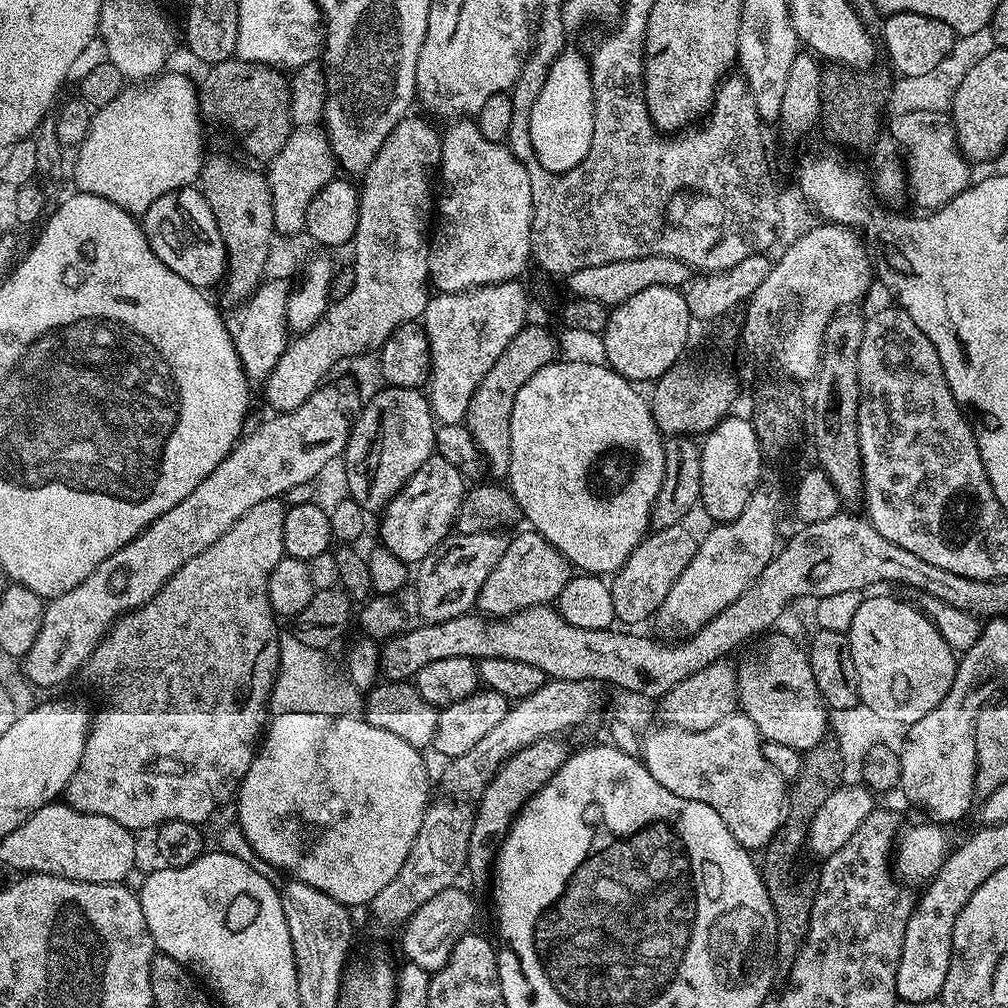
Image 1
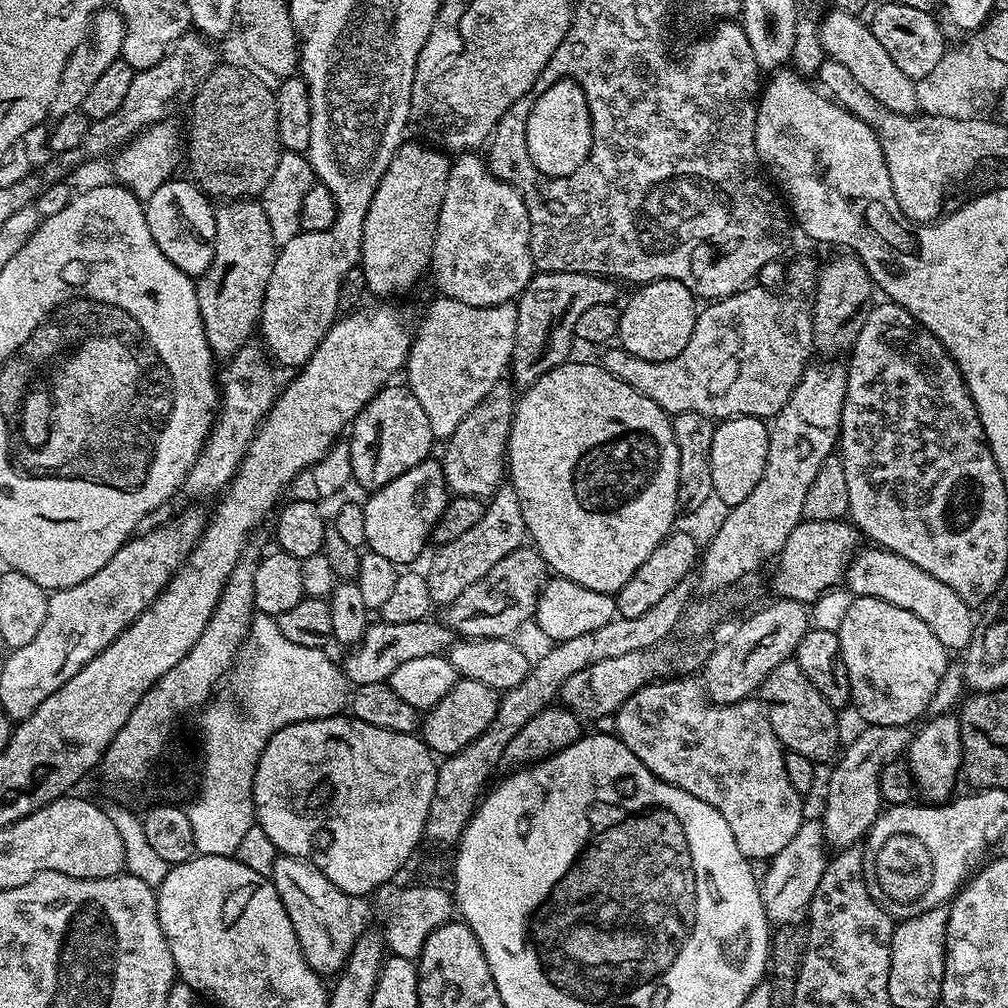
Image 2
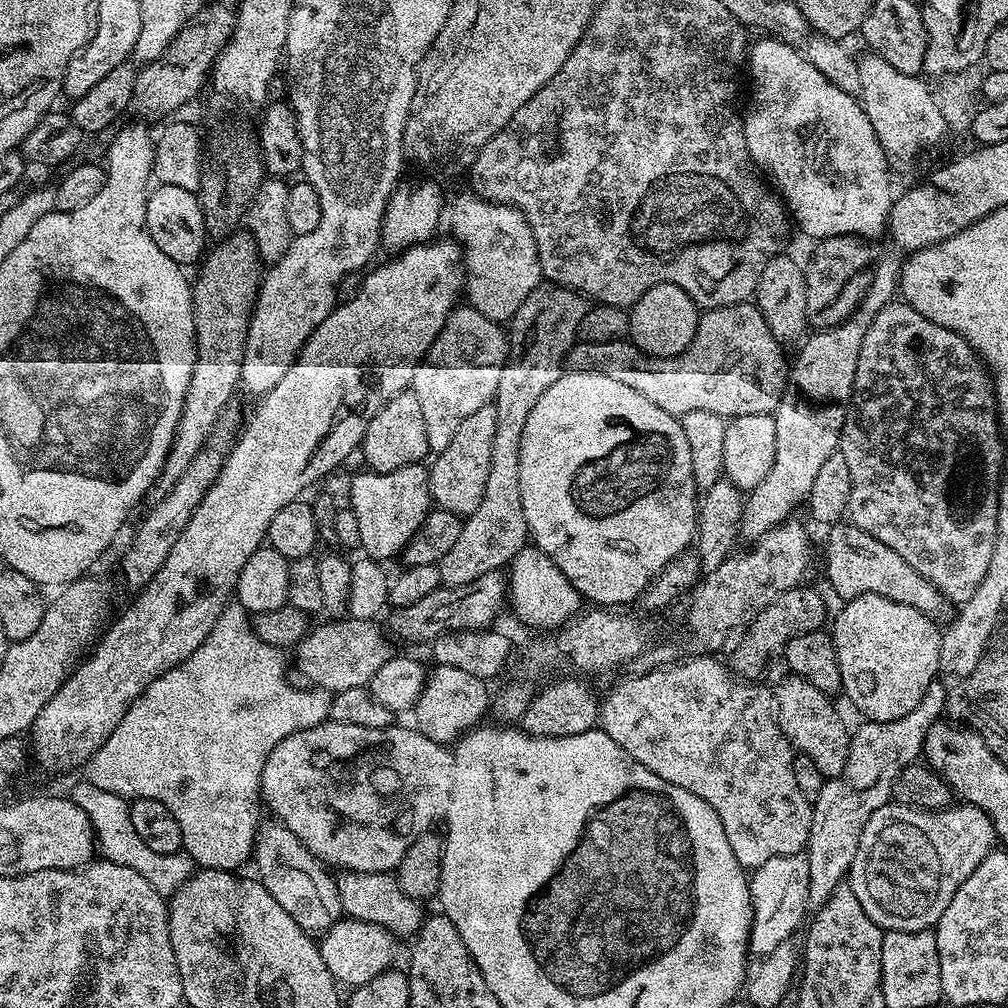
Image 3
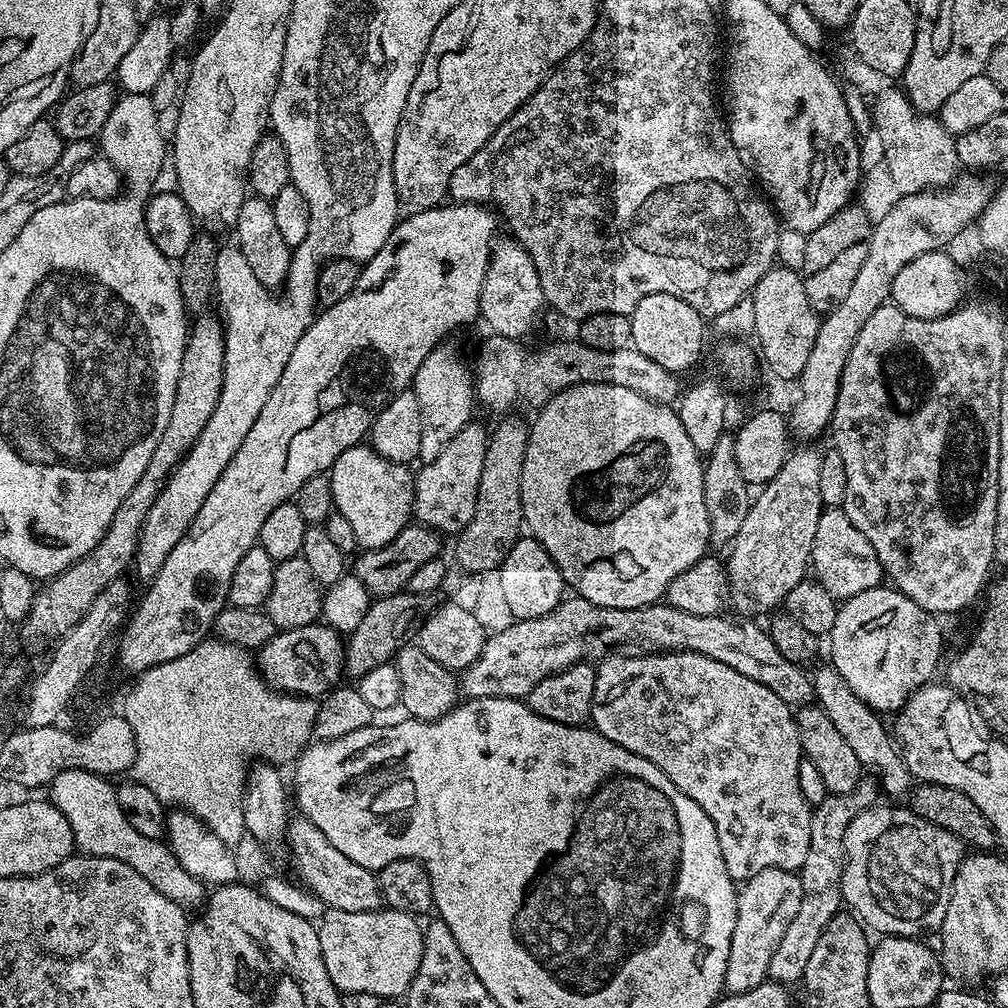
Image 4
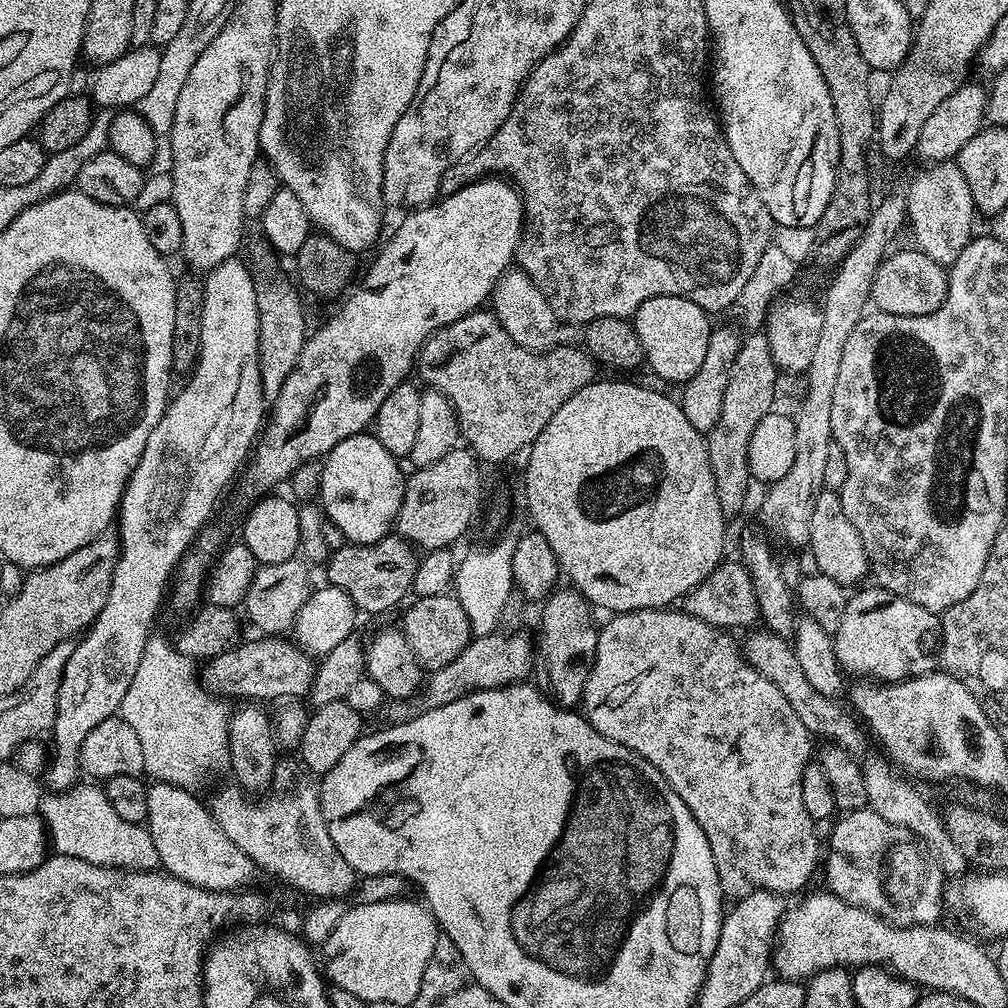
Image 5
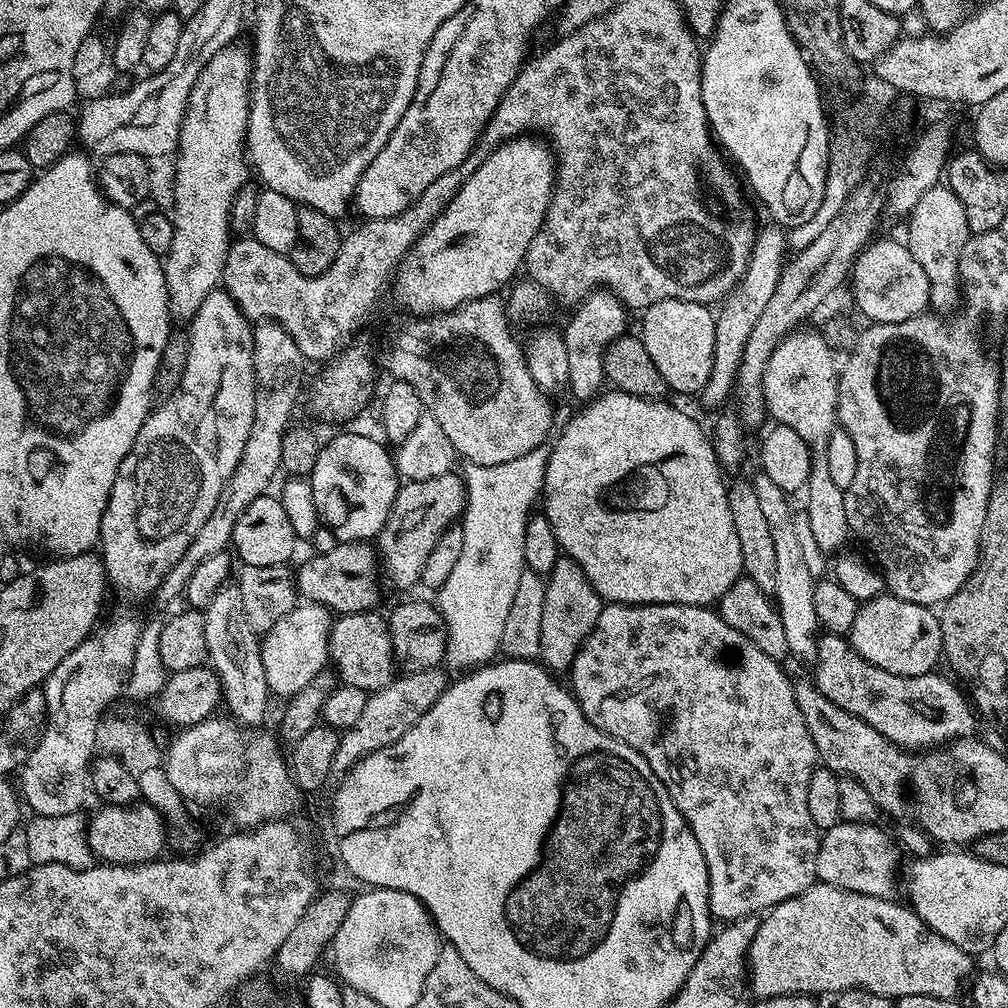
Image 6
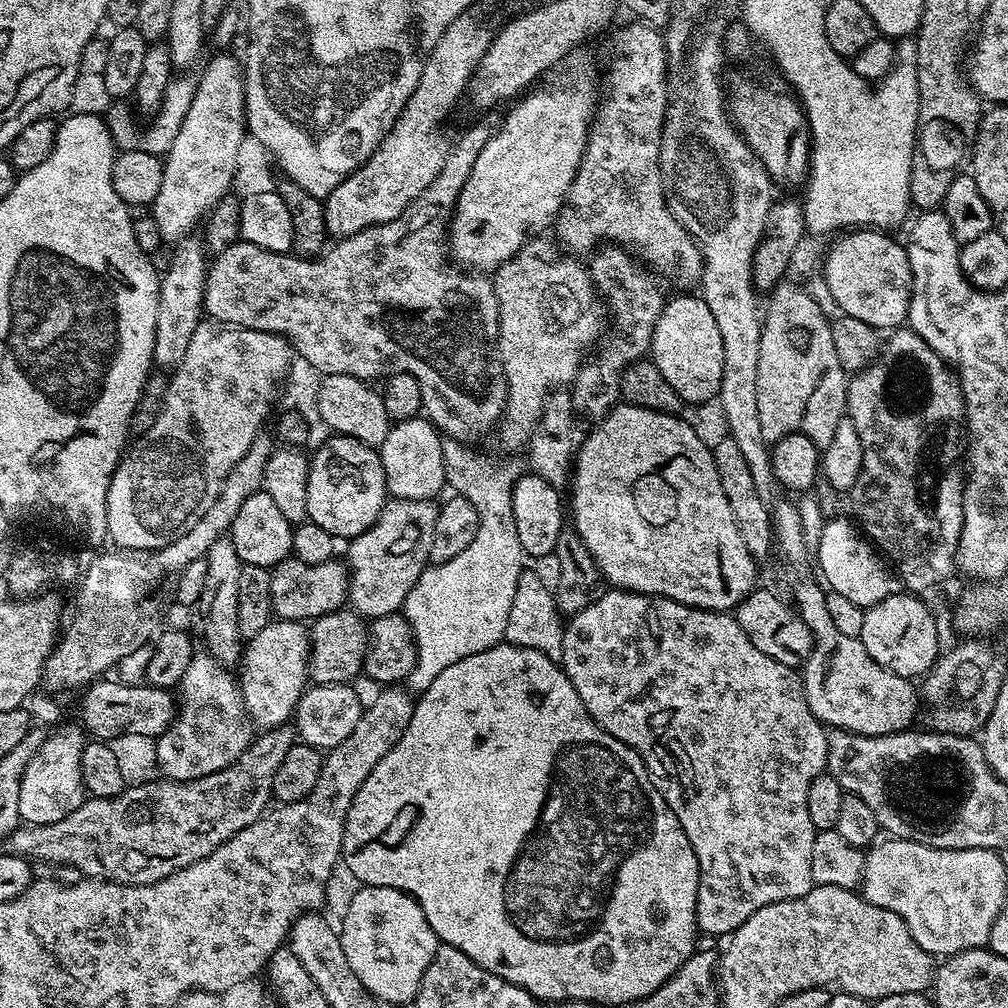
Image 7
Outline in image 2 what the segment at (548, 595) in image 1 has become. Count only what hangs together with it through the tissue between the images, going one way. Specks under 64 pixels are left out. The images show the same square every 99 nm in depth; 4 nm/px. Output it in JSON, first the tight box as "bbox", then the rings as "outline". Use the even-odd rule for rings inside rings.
{"bbox":[442,546,550,640],"outline":[[[521,546],[506,554],[486,578],[478,578],[474,586],[468,586],[454,602],[446,605],[442,622],[462,638],[503,640],[511,637],[511,632],[518,631],[535,617],[540,592],[549,579],[550,569],[539,550],[535,546]]]}

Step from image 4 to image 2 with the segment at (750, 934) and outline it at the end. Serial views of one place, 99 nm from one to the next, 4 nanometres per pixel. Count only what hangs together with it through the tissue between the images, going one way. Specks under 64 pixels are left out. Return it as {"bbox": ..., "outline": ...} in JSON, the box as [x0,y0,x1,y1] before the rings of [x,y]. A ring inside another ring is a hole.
{"bbox":[759,819,830,925],"outline":[[[805,819],[803,826],[790,838],[790,842],[778,854],[767,861],[768,868],[762,872],[759,881],[760,897],[769,921],[773,925],[796,924],[807,913],[808,903],[814,898],[814,890],[818,890],[818,882],[822,882],[822,874],[830,859],[829,853],[824,853],[826,841],[824,825],[819,819]]]}

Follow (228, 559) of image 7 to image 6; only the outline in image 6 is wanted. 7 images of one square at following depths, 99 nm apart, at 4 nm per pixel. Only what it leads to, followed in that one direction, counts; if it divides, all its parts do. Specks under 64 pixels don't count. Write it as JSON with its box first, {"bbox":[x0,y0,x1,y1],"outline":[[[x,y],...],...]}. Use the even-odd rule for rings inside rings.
{"bbox":[203,586,270,726],"outline":[[[225,586],[218,590],[218,594],[214,594],[214,598],[203,609],[204,621],[206,622],[206,646],[208,650],[208,660],[210,667],[215,672],[216,677],[220,680],[222,689],[223,707],[230,713],[231,719],[239,722],[241,725],[256,724],[252,726],[260,726],[264,720],[264,715],[268,712],[268,700],[270,701],[270,693],[268,691],[268,683],[266,682],[266,670],[262,666],[262,654],[260,646],[261,637],[250,626],[250,622],[246,622],[246,609],[242,607],[242,594],[239,587]]]}

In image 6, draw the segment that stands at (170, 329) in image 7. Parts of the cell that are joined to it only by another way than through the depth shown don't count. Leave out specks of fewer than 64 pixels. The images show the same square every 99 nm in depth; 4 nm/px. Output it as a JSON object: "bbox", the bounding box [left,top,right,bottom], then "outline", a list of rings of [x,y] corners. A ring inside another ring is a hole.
{"bbox":[163,46,253,322],"outline":[[[229,46],[210,60],[198,76],[194,90],[190,92],[186,114],[182,118],[180,147],[175,153],[176,185],[172,188],[170,215],[174,226],[174,242],[163,261],[168,310],[173,321],[191,322],[198,314],[206,294],[217,291],[221,283],[228,249],[234,239],[230,222],[230,206],[238,190],[250,180],[250,160],[246,155],[248,138],[248,107],[252,101],[253,57],[244,48]]]}

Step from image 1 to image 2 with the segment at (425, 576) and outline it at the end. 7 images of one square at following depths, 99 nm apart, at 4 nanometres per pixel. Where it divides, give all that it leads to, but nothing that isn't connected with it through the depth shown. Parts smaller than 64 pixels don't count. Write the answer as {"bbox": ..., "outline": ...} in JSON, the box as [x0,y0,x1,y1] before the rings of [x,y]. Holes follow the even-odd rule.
{"bbox":[426,486,526,606],"outline":[[[502,486],[487,501],[484,516],[477,525],[466,530],[462,538],[454,538],[454,542],[441,544],[435,549],[436,557],[432,565],[426,568],[433,605],[446,606],[454,602],[468,586],[474,586],[478,578],[486,578],[486,574],[490,574],[490,570],[494,570],[494,566],[498,566],[506,554],[518,550],[525,540],[526,529],[518,494],[511,486]]]}

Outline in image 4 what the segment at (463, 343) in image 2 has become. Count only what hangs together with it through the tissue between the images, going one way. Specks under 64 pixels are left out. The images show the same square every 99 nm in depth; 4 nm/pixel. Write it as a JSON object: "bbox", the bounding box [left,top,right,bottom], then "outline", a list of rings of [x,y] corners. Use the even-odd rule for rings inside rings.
{"bbox":[410,346,474,462],"outline":[[[438,346],[431,352],[422,362],[422,366],[418,366],[418,374],[413,378],[410,390],[418,398],[418,406],[422,414],[422,446],[420,447],[419,459],[427,462],[438,458],[438,454],[442,454],[442,450],[446,450],[446,442],[450,442],[450,438],[454,438],[454,434],[458,434],[458,430],[462,430],[462,426],[466,426],[472,419],[472,404],[474,405],[474,372],[471,367],[464,365],[464,360],[456,352],[444,348],[448,346]]]}

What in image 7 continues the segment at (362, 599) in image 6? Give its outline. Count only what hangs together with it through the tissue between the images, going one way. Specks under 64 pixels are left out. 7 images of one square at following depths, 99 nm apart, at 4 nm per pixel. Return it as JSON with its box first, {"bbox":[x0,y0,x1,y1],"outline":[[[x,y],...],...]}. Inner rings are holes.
{"bbox":[270,558,348,622],"outline":[[[289,558],[271,569],[270,598],[275,615],[282,620],[311,622],[319,616],[339,612],[345,607],[348,598],[348,569],[339,559],[307,564]]]}

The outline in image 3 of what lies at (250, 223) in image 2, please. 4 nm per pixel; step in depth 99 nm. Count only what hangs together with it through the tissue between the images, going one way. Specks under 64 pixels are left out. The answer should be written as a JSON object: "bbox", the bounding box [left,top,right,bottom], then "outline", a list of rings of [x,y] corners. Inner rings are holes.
{"bbox":[150,234,262,499],"outline":[[[233,234],[221,240],[216,248],[203,257],[199,265],[200,277],[192,284],[192,313],[194,314],[194,336],[196,338],[196,361],[190,386],[178,418],[176,433],[167,458],[156,477],[150,493],[151,499],[162,499],[176,485],[204,445],[209,443],[220,416],[232,402],[231,398],[240,388],[240,371],[244,357],[244,343],[248,333],[248,322],[252,307],[256,305],[256,294],[260,291],[262,261],[256,244],[247,234]]]}

